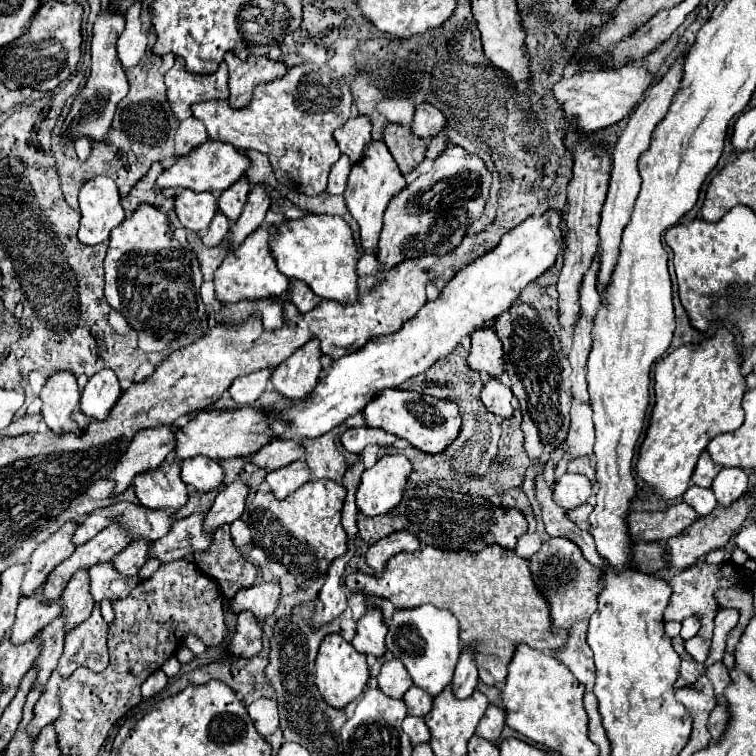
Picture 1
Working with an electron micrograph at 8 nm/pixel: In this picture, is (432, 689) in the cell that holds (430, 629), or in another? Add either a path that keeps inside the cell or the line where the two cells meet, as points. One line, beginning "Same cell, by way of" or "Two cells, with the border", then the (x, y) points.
Same cell, by way of (434, 684)

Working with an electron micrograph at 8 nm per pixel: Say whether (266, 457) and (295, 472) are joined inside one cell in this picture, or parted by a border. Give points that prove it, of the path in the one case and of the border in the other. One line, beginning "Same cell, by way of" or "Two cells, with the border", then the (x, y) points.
Two cells, with the border (267, 472), (275, 471), (276, 469), (280, 469), (280, 467), (287, 467), (288, 465), (290, 465), (290, 463), (293, 463), (294, 461), (305, 460)

